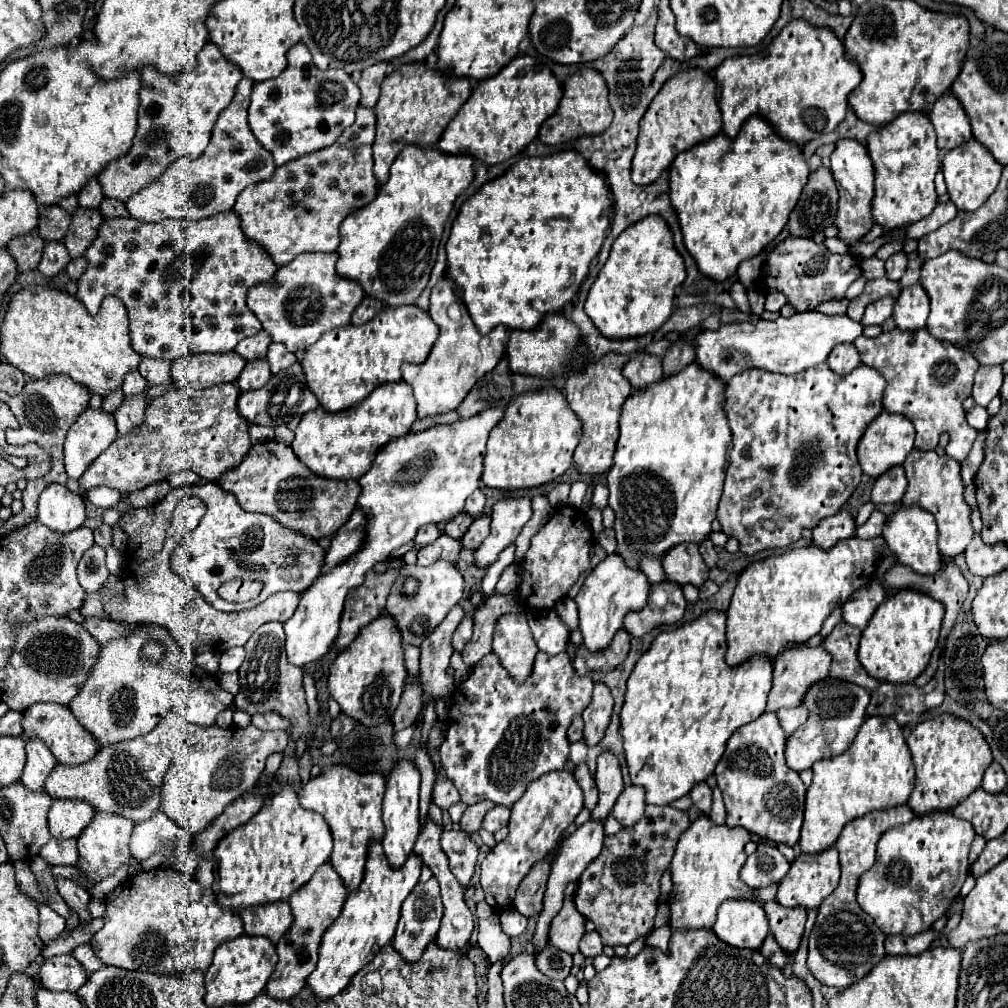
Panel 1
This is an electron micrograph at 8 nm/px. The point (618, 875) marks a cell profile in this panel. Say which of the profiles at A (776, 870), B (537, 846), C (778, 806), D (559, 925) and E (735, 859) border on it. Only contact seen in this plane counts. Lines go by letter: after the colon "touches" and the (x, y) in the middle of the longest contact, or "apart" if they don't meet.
A: apart
B: apart
C: apart
D: touches (575, 903)
E: touches (676, 844)

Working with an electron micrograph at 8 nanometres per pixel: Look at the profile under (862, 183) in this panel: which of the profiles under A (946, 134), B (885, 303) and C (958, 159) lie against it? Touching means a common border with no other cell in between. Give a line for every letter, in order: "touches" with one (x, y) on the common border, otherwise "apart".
A: apart
B: apart
C: apart

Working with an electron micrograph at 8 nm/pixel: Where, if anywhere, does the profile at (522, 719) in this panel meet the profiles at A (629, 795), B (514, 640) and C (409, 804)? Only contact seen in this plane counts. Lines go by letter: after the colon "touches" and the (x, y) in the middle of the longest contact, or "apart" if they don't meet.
A: apart
B: touches (509, 674)
C: apart

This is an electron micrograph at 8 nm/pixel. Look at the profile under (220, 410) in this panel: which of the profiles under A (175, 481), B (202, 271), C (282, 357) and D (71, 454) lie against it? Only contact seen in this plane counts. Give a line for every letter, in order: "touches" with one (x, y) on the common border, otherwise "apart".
A: touches (185, 471)
B: apart
C: apart
D: touches (97, 457)

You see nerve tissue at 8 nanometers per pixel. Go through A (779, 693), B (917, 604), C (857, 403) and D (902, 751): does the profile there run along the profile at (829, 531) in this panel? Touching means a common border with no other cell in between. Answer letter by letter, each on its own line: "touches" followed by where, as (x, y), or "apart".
A: apart
B: apart
C: touches (824, 518)
D: apart

